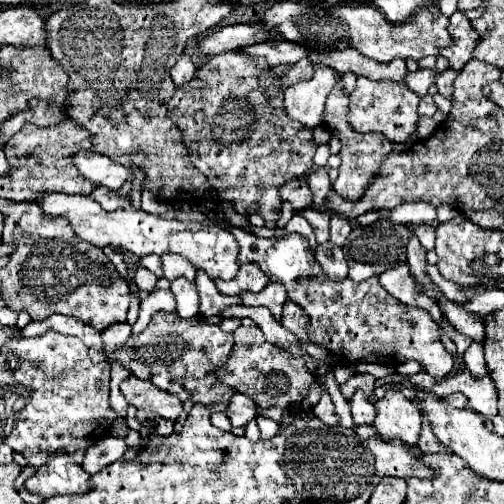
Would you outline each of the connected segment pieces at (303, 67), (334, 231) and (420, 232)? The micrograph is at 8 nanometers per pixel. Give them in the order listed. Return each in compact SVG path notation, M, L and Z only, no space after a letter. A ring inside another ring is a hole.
M230 50L216 54L204 64L204 78L194 76L184 86L176 88L174 96L168 100L168 116L184 134L184 144L190 150L192 164L206 174L210 186L218 190L220 198L234 204L240 214L260 214L266 222L276 222L280 218L282 200L278 188L292 180L308 174L312 170L314 142L312 130L300 126L300 122L290 120L284 110L284 90L296 82L312 78L312 62L302 58L296 64L268 66L264 58L246 54L244 50Z
M332 216L332 220L330 220L330 242L332 244L336 244L336 246L342 246L344 244L344 240L348 238L348 234L350 234L350 224L348 224L348 220L346 218L340 218L340 216Z
M420 224L416 230L414 230L414 234L418 236L418 240L420 240L420 244L426 248L426 250L432 250L434 248L434 226L428 226L428 224Z

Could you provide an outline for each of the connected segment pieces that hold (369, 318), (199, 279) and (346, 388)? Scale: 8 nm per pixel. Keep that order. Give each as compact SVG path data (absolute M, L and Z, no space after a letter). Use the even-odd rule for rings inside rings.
M176 206L176 220L180 222L216 222L224 226L228 232L234 234L234 238L240 244L238 264L244 262L256 262L264 274L272 282L280 282L288 298L296 302L300 308L304 306L304 312L308 314L308 338L316 346L328 350L334 358L340 358L340 362L378 362L386 366L398 366L408 360L416 360L422 364L424 372L430 376L448 376L454 360L446 352L442 340L440 340L440 328L428 314L428 310L418 306L404 306L392 294L388 294L378 278L368 278L364 282L354 282L350 278L344 278L340 282L330 280L318 260L314 258L314 252L308 246L308 240L300 234L286 234L282 238L258 238L252 236L236 226L224 224L196 206Z
M198 270L198 276L196 276L196 288L198 288L198 296L200 296L200 314L202 316L222 316L222 312L228 308L228 306L234 306L234 304L242 304L238 296L222 296L214 282L202 272Z
M356 374L354 378L350 378L350 380L342 386L342 394L344 394L346 400L350 400L356 390L364 390L364 393L370 396L374 392L374 382L376 382L376 380L374 380L370 374Z

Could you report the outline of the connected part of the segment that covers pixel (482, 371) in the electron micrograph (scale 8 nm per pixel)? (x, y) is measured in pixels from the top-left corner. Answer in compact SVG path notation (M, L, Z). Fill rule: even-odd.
M474 342L468 346L468 350L464 352L464 362L466 362L466 368L472 376L476 378L482 378L486 376L486 362L484 362L484 346Z

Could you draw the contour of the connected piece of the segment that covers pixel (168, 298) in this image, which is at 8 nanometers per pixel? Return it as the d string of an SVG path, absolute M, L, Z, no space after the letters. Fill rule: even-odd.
M154 290L154 292L150 292L150 296L146 300L142 300L140 316L138 316L136 324L132 326L132 332L140 334L140 330L144 330L148 326L152 314L158 310L174 312L174 298L172 298L170 290Z

